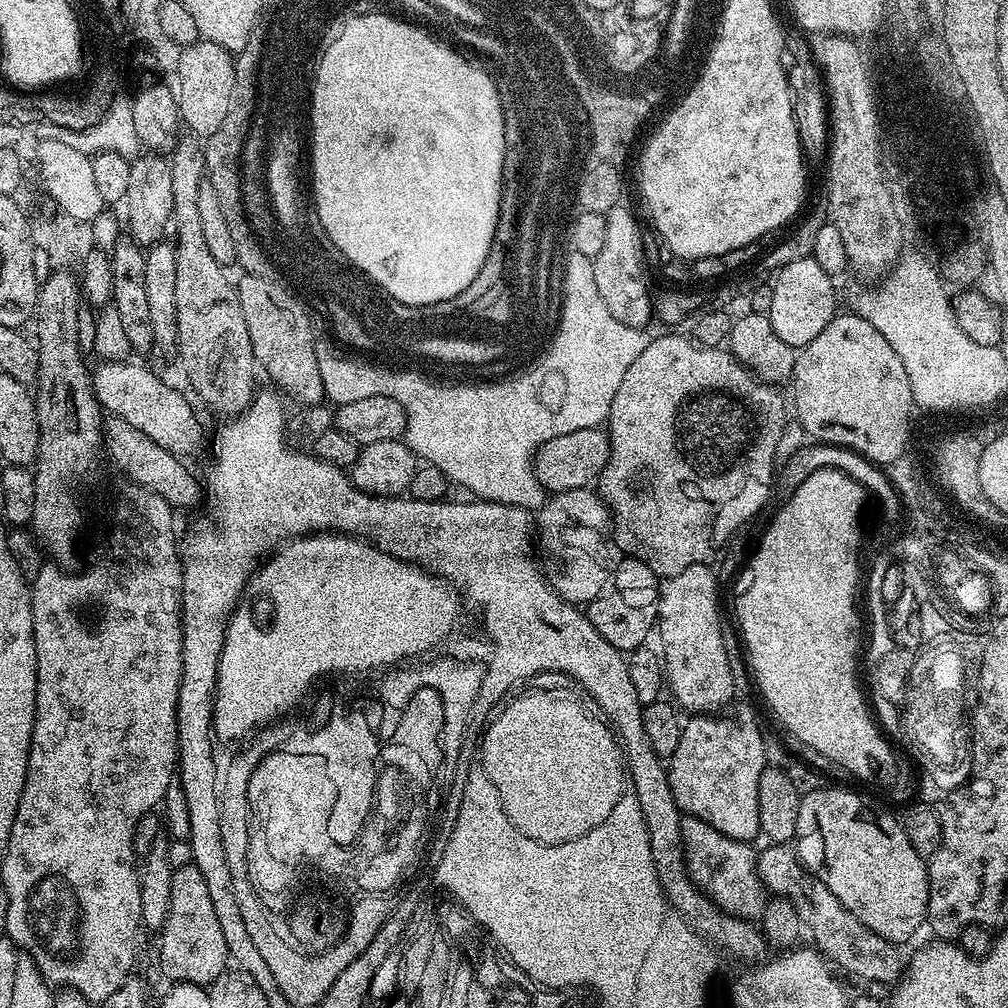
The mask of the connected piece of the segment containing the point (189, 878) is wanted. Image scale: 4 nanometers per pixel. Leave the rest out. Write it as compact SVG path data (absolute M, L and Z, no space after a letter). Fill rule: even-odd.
M194 863L175 869L170 885L169 914L160 937L160 972L172 984L209 986L224 973L230 961L226 937L210 903L210 893L202 873Z

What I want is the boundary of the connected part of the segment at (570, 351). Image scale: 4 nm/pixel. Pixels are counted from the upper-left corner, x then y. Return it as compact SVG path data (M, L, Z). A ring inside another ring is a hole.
M573 251L567 255L564 260L564 309L558 312L558 323L546 351L532 364L537 363L529 372L521 371L495 382L476 382L480 384L435 384L418 372L412 376L418 384L414 394L398 401L402 402L405 414L410 414L402 437L410 451L424 464L438 466L453 485L469 488L472 491L469 493L477 500L539 510L544 505L546 491L536 477L534 457L544 444L558 435L601 427L607 421L614 394L618 394L622 374L630 370L630 362L634 362L648 345L650 336L644 328L626 326L626 322L618 322L618 318L606 310L606 302L602 302L602 294L598 294L594 282L593 257Z

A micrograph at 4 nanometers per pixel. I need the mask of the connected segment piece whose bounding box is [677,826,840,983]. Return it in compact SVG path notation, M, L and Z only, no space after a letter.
M681 826L677 829L677 836L679 837L680 865L683 869L683 878L688 881L688 887L692 889L692 893L700 896L700 899L704 900L709 907L715 909L720 917L727 917L728 921L739 921L740 924L752 928L752 931L760 937L762 945L761 949L755 951L760 956L760 964L776 964L776 960L788 960L788 956L794 956L797 952L812 952L813 956L816 956L816 959L824 965L824 971L828 972L829 980L832 983L840 980L840 971L835 957L821 948L811 924L808 924L808 921L804 920L804 916L800 915L800 910L796 907L796 901L792 900L787 893L780 892L775 896L769 888L765 887L763 889L763 907L755 915L742 917L740 912L729 911L729 908L725 908L724 904L720 904L719 900L716 900L716 893L709 892L708 888L704 888L705 884L700 884L699 880L696 880L695 876L692 875L690 846Z

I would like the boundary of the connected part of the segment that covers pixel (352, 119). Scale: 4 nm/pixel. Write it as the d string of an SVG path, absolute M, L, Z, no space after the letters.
M395 15L388 20L376 20L376 16L372 16L372 20L355 20L350 22L347 30L342 30L340 40L336 40L336 44L332 44L332 52L327 52L324 60L324 68L318 70L318 83L316 83L316 140L310 146L312 152L312 192L316 195L316 217L315 219L326 230L326 234L338 246L339 250L346 250L349 254L354 254L354 260L364 263L364 268L368 268L372 272L372 276L380 279L378 286L382 286L385 290L396 292L396 296L400 296L400 300L436 300L440 301L440 296L452 296L452 292L460 292L460 288L464 288L464 284L468 284L468 280L472 280L472 272L476 272L476 268L480 268L480 260L484 260L484 248L488 248L488 236L492 236L492 220L496 220L496 180L500 180L500 127L498 121L499 103L496 94L495 82L488 84L484 80L484 76L479 74L470 74L470 69L460 65L460 60L452 57L452 52L443 52L436 49L436 44L431 42L422 42L422 38L414 33L412 25L409 22Z

